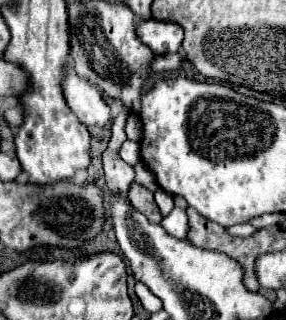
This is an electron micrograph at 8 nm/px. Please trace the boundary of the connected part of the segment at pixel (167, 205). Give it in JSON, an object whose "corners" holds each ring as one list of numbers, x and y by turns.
{"corners":[[161,188,155,192,155,202,157,202,159,212,161,212,163,218,165,218,165,216,171,212,171,208,175,206,175,204,173,204,173,196,171,196,169,192,161,192]]}

